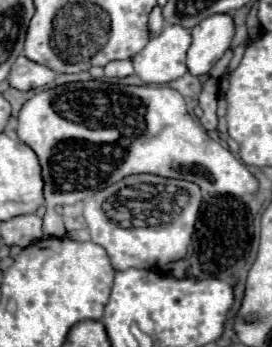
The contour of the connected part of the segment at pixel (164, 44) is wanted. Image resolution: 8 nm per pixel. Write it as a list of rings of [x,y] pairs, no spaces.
[[[167,24],[159,36],[151,36],[147,46],[131,58],[135,74],[145,84],[167,84],[181,78],[187,74],[185,54],[189,44],[189,30]]]

